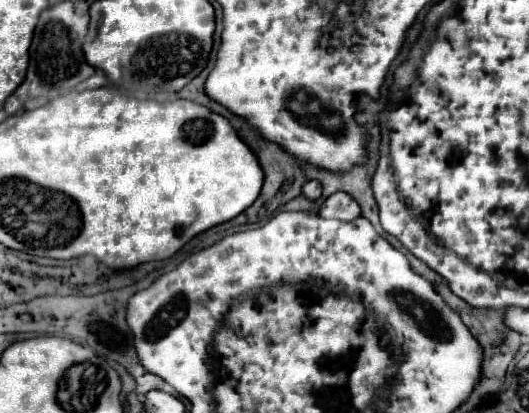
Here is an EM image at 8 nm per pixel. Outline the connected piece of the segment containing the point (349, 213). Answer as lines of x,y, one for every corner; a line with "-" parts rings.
334,193
320,205
318,211
324,219
340,219
340,221
352,221
360,217
360,207
348,193

